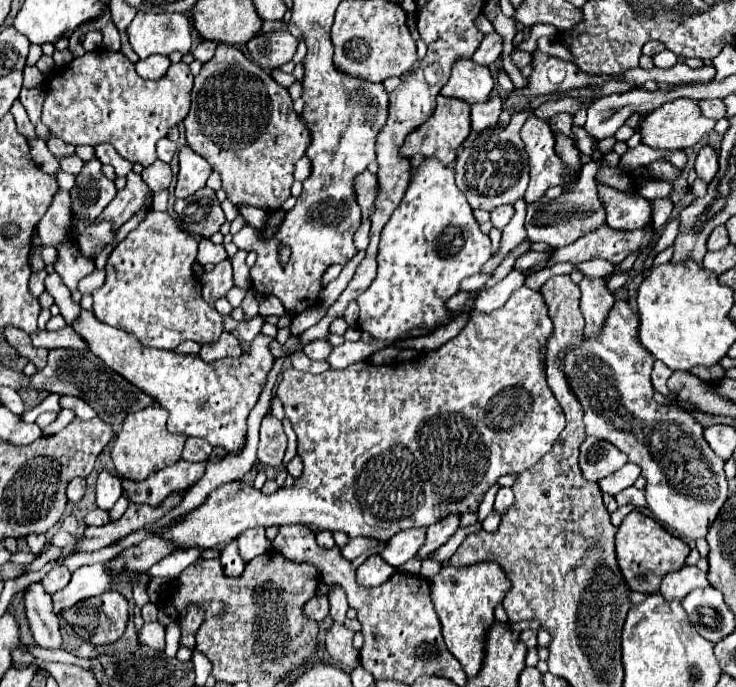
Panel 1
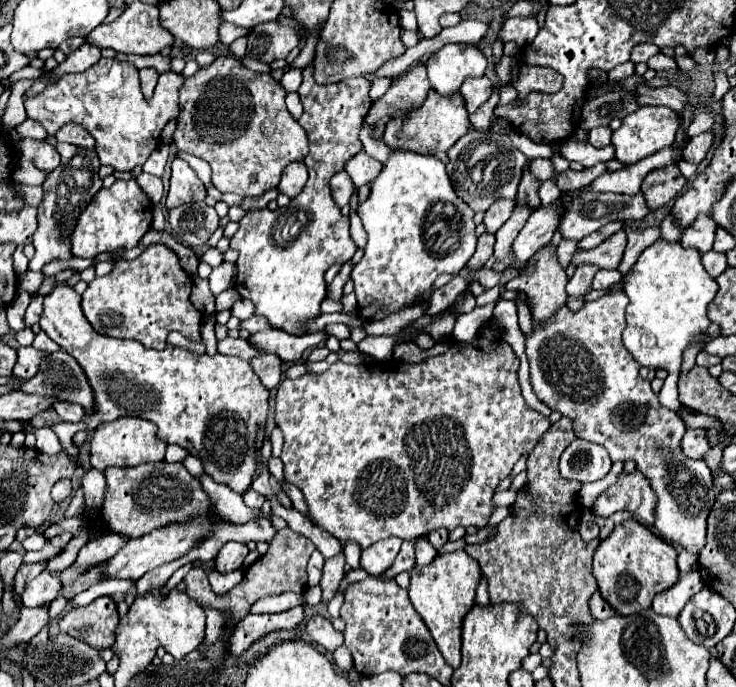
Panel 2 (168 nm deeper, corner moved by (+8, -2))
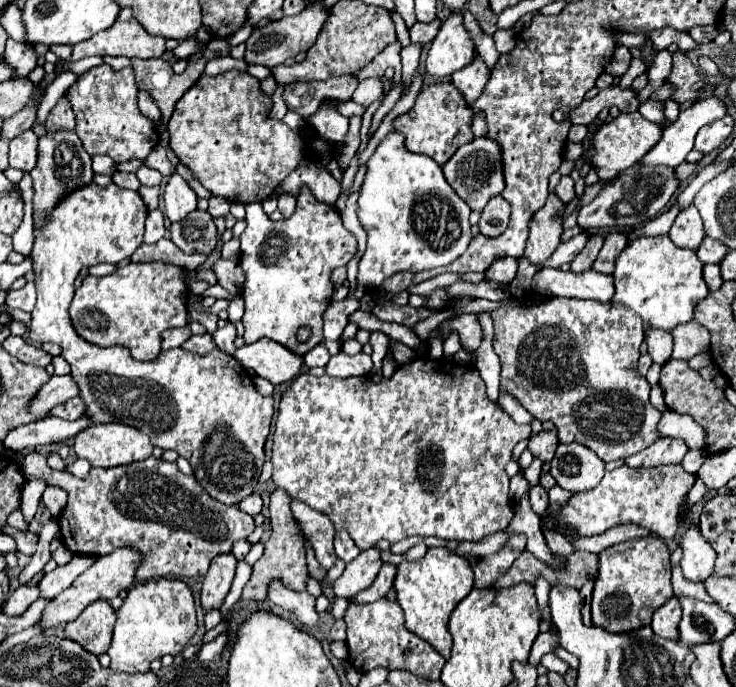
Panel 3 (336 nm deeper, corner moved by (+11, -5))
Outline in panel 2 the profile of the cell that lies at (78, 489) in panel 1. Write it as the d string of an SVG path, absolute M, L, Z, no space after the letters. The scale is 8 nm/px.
M61 479L59 483L55 483L55 487L53 487L51 495L53 495L55 503L61 503L63 499L67 499L67 497L71 495L71 491L73 491L73 487L71 487L71 481L69 481L69 479Z

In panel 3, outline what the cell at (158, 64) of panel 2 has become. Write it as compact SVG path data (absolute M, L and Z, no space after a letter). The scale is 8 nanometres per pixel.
M132 58L138 90L144 90L152 96L156 106L162 110L162 128L166 130L166 122L170 120L176 102L190 90L198 78L204 74L204 66L208 60L188 60L188 68L182 74L174 74L172 66L162 58Z

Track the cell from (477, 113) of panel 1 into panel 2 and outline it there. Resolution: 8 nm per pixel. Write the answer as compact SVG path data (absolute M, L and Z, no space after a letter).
M487 77L467 79L467 83L463 83L461 87L461 95L465 99L465 107L469 115L473 115L493 95L493 83Z

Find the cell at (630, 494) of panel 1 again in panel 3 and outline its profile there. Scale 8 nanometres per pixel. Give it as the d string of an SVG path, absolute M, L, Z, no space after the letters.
M682 464L674 466L656 466L656 468L640 468L632 470L628 466L620 466L612 472L606 472L602 482L580 494L572 494L570 500L558 510L556 520L548 520L550 510L540 514L540 528L542 530L556 530L558 534L566 534L568 528L576 532L574 538L604 534L606 530L620 526L620 524L638 524L648 528L654 536L662 540L674 538L678 530L678 518L680 504L684 496L694 486L696 476L688 474Z

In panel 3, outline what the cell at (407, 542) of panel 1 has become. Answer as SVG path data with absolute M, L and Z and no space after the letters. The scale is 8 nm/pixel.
M376 548L360 552L358 558L346 564L344 574L334 582L334 594L338 598L352 598L354 594L368 588L374 582L380 568L382 568L382 560Z

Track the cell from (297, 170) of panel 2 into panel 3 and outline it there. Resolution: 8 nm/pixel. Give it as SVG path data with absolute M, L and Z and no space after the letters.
M280 194L278 196L278 210L282 212L282 218L290 218L292 216L294 204L296 204L294 196L288 196L288 194Z

